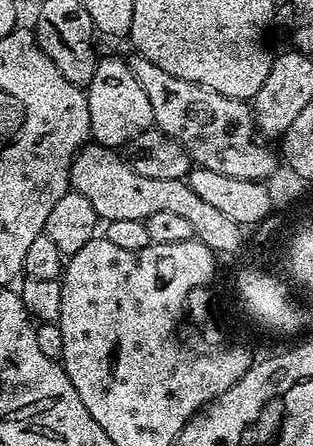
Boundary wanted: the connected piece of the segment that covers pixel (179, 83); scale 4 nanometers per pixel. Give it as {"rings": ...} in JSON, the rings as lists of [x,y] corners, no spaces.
{"rings":[[[138,53],[126,56],[125,62],[133,77],[137,77],[141,89],[145,89],[149,105],[153,105],[154,126],[176,139],[189,153],[192,164],[213,169],[213,173],[225,173],[229,177],[270,180],[270,175],[275,171],[277,155],[267,148],[270,146],[266,142],[251,139],[253,111],[244,100],[225,97],[193,81],[173,77],[173,73],[165,73],[161,65],[153,65],[153,61]]]}

